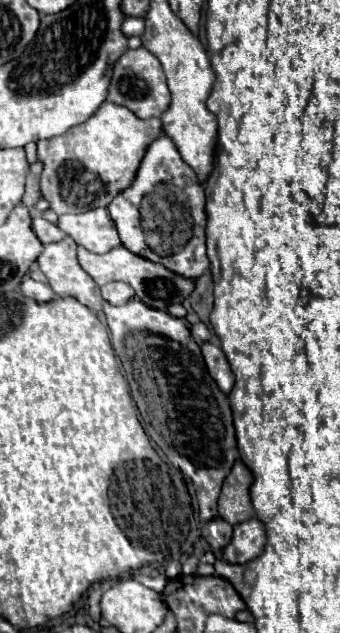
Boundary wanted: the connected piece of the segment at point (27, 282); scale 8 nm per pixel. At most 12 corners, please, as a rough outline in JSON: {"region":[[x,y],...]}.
{"region":[[30,276],[22,280],[22,294],[40,302],[56,298],[48,284]]}

